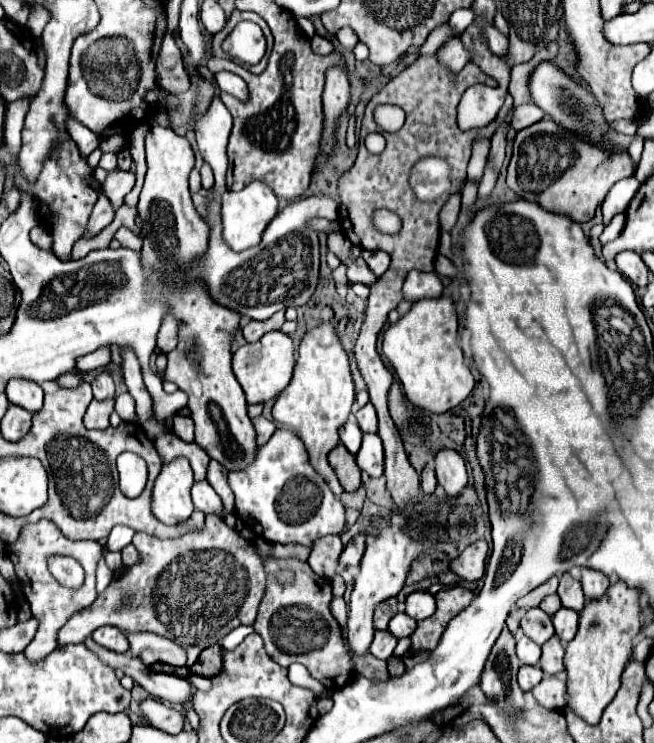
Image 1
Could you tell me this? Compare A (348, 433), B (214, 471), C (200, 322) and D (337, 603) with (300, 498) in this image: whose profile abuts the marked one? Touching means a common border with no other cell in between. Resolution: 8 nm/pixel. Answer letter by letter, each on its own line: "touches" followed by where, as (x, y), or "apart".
A: apart
B: touches (232, 492)
C: touches (248, 464)
D: apart

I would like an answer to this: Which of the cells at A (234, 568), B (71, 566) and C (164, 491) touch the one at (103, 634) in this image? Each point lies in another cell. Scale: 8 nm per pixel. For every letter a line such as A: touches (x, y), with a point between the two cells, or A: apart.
A: touches (107, 625)
B: apart
C: apart

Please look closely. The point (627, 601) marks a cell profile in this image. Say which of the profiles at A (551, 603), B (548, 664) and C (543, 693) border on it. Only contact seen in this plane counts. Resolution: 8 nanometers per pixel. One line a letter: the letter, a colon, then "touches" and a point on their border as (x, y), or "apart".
A: apart
B: touches (563, 658)
C: touches (566, 693)

